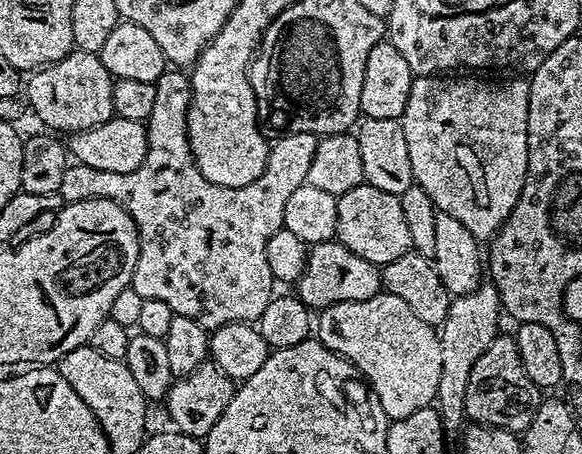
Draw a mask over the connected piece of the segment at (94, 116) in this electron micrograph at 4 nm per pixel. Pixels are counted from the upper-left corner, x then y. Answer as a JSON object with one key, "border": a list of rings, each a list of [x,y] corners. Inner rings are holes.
{"border":[[[72,51],[54,65],[31,72],[24,85],[24,97],[28,105],[30,100],[35,115],[47,125],[47,130],[73,135],[103,125],[115,116],[112,103],[114,82],[115,78],[110,76],[99,54]]]}

